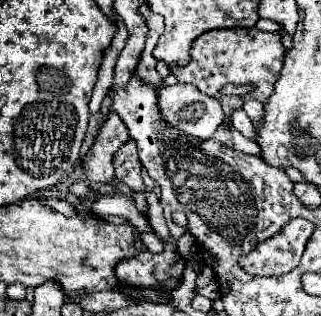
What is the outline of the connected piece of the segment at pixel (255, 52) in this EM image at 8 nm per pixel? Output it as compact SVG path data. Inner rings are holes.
M218 28L208 30L192 42L190 50L190 62L186 66L170 66L170 72L176 76L178 82L194 84L200 92L212 94L222 102L224 110L224 122L230 128L232 126L232 114L242 108L246 100L258 100L262 104L268 102L272 96L276 78L280 76L284 60L284 46L278 32L260 32L258 28ZM224 84L252 84L256 90L248 96L224 96L220 94L220 88Z

